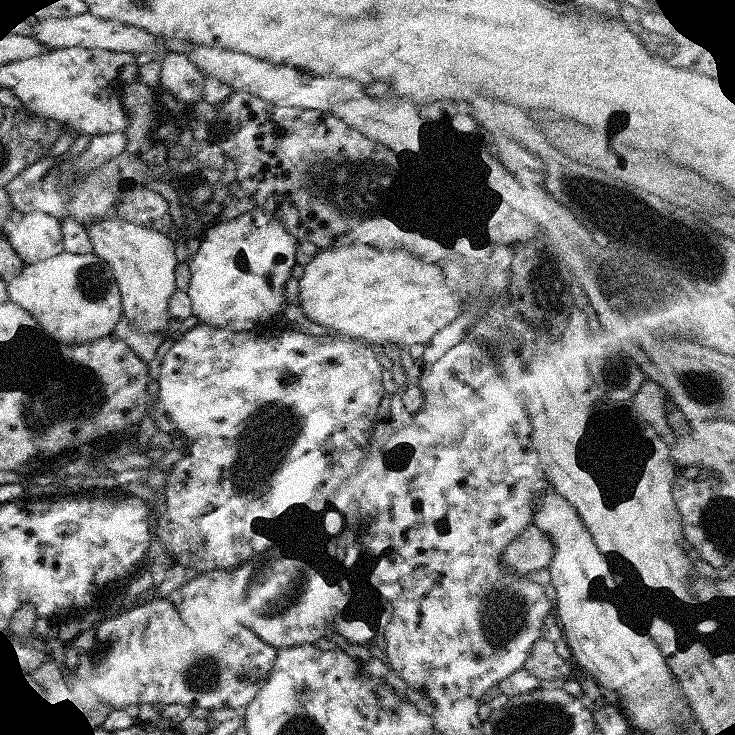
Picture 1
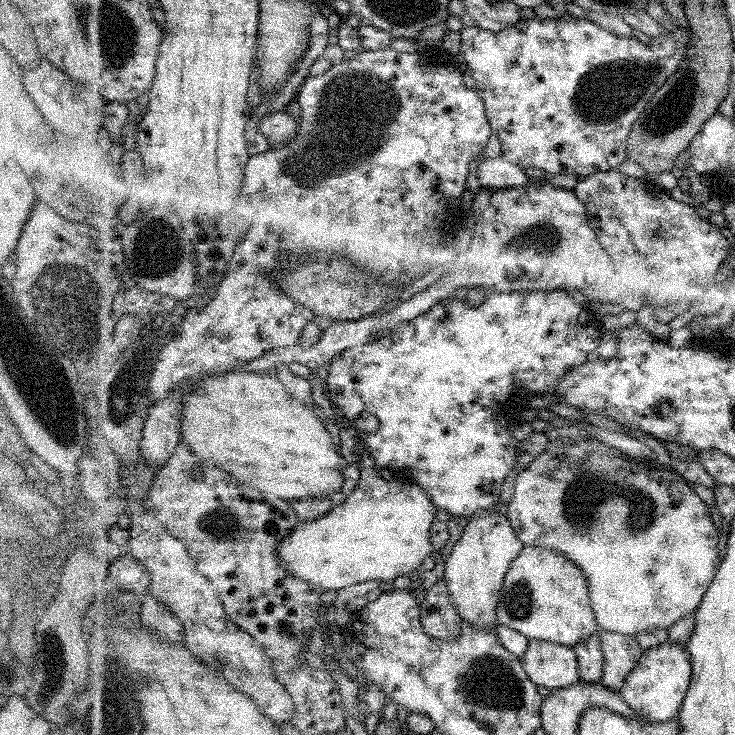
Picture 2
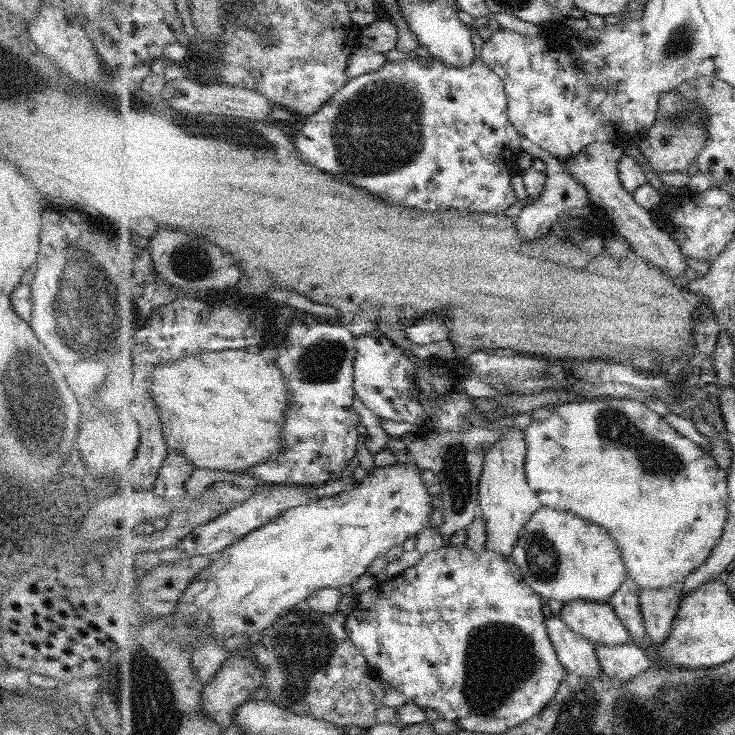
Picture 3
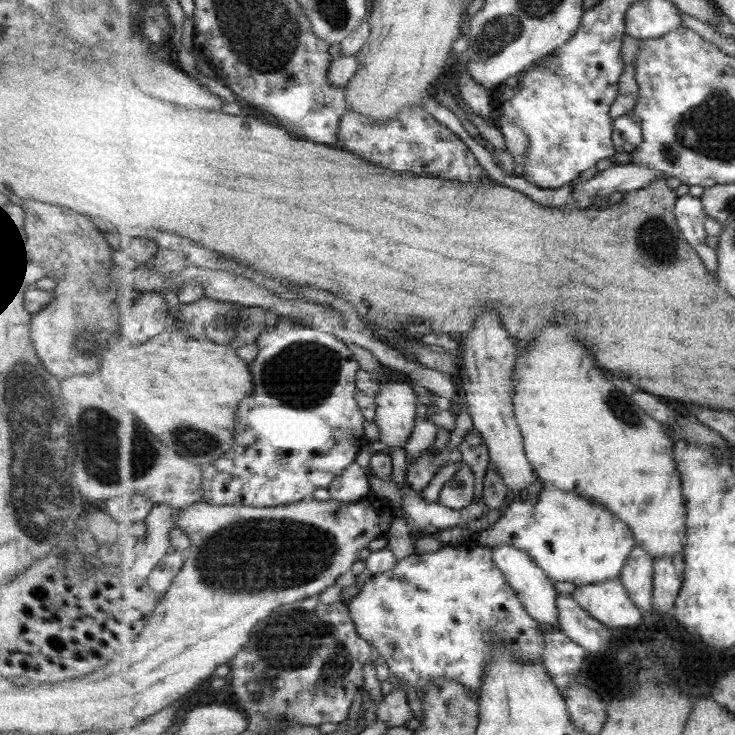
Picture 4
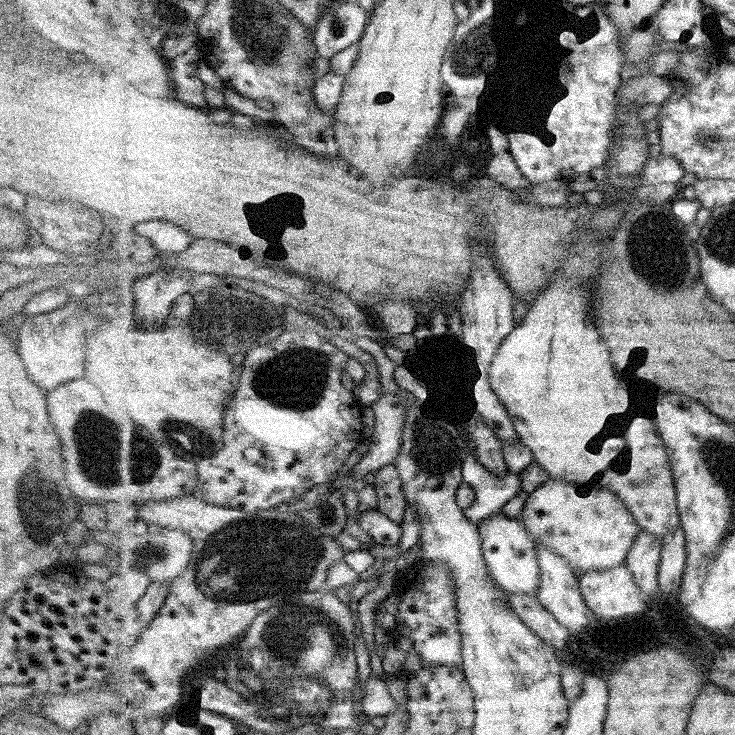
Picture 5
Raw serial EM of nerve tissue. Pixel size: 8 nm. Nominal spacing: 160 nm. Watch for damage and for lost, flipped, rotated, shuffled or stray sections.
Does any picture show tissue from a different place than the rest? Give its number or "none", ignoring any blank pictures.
none

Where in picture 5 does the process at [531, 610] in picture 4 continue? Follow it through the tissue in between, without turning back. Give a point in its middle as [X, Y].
[511, 556]

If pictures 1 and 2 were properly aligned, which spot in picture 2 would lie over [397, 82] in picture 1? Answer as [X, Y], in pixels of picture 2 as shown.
[156, 609]

